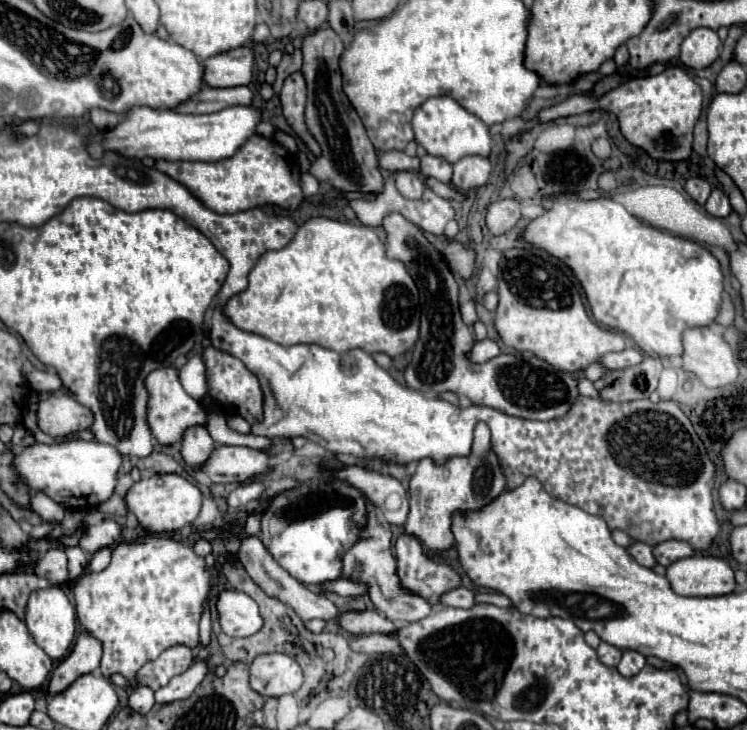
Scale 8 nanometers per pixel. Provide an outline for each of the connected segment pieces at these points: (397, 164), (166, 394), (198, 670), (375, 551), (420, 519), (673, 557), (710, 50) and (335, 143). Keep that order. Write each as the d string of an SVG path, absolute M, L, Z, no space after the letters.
M393 150L393 152L387 152L379 158L379 166L393 174L393 172L399 172L399 170L419 170L419 160L407 156L405 152Z
M167 366L151 372L151 376L147 376L147 392L151 392L151 400L147 402L147 422L151 424L153 436L163 446L179 444L189 428L205 426L209 422L205 406L183 390L179 382L179 370L175 366Z
M197 660L183 674L173 676L167 686L159 688L155 692L155 700L159 704L165 704L165 702L175 702L175 700L189 698L207 674L209 674L209 664L205 660Z
M367 502L367 520L359 532L361 542L357 542L355 546L351 546L345 552L343 574L357 584L365 584L369 588L371 602L381 612L385 612L389 620L417 622L431 612L431 604L427 604L427 600L423 600L419 596L411 596L411 592L403 592L403 588L399 588L399 578L395 576L395 558L391 556L391 538L393 538L393 532L387 530L379 522L379 518L375 514L375 506L371 502Z
M477 422L471 448L469 456L455 456L443 464L435 464L431 458L417 462L417 470L409 484L409 516L405 530L417 536L429 550L447 550L455 544L449 530L453 512L483 508L507 486L499 456L491 448L491 430L485 422Z
M667 540L667 542L661 542L655 546L655 558L657 558L657 564L661 564L661 566L669 566L677 560L691 558L695 554L697 552L687 542L679 542L679 540Z
M695 28L695 32L691 32L687 40L683 40L679 60L687 68L703 70L719 56L719 50L721 50L721 40L715 30Z
M317 28L303 38L303 66L301 74L307 82L307 108L305 122L309 132L321 146L319 160L313 162L309 174L319 180L325 180L339 188L341 192L363 190L363 192L381 192L383 176L377 166L377 154L371 140L365 134L365 128L351 108L347 96L341 90L341 72L339 72L339 56L343 52L343 42L333 28Z

